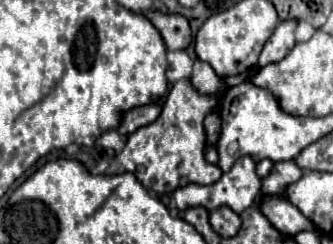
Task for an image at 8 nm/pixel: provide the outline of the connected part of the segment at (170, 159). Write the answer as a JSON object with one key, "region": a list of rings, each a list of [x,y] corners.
{"region":[[[178,80],[170,90],[158,120],[130,134],[124,150],[116,154],[104,174],[114,176],[130,172],[140,180],[146,190],[152,190],[156,194],[172,194],[176,188],[188,184],[214,184],[222,176],[222,170],[208,164],[204,158],[206,134],[202,126],[206,114],[214,106],[214,96],[202,96],[192,88],[190,80]]]}

